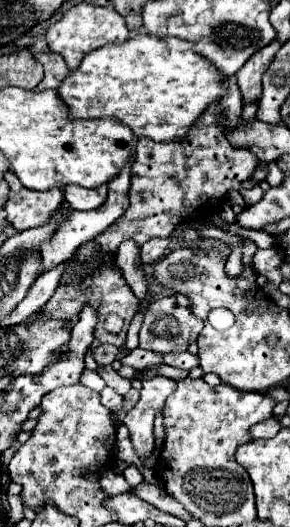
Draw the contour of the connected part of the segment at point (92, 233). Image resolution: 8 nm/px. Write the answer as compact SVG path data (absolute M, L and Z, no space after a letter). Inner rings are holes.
M131 157L131 161L127 161L127 165L123 165L123 173L119 173L119 177L113 177L109 181L109 197L107 197L107 201L99 209L71 213L69 219L59 225L59 229L55 231L55 235L49 241L41 243L39 249L41 249L41 257L43 257L43 271L59 265L61 261L69 261L83 243L95 239L99 233L103 233L113 221L117 221L125 213L125 209L129 205L127 193L129 193L129 185L131 185L131 165L133 165L133 159L135 157Z

